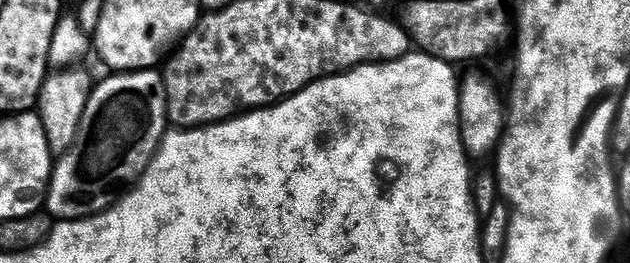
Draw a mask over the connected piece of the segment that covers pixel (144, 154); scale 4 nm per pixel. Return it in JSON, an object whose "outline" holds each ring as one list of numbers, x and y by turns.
{"outline":[[145,69,112,73,109,76,109,79,104,79,101,83,99,80,93,86,88,96,86,113,82,113,78,137,72,148,65,155,59,156,58,162,52,168,46,211,53,220,89,219,91,215,99,215,101,211,108,210,122,194,121,188,116,187,123,183,135,184,137,179,144,176,144,170,156,156,166,134,168,101,164,98,163,74,156,69]]}

